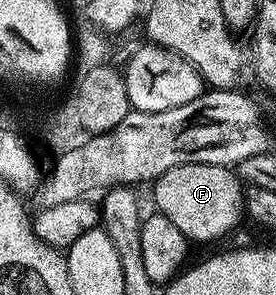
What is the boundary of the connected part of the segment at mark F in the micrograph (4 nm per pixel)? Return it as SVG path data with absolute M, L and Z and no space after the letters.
M186 163L169 169L154 180L158 214L169 217L188 240L211 243L223 239L245 219L245 187L231 167Z

